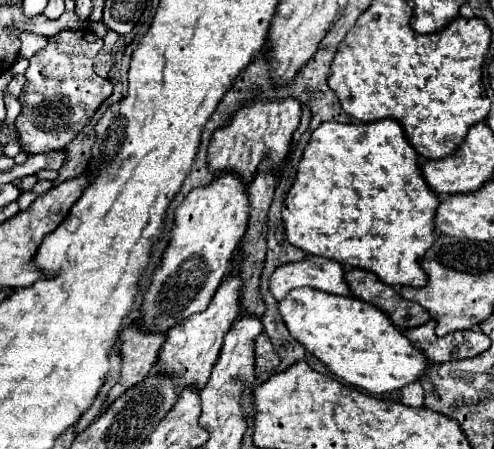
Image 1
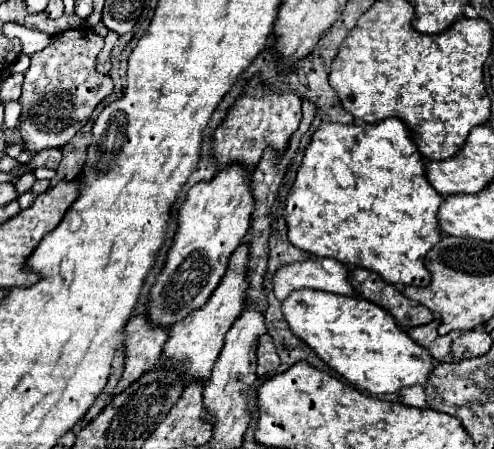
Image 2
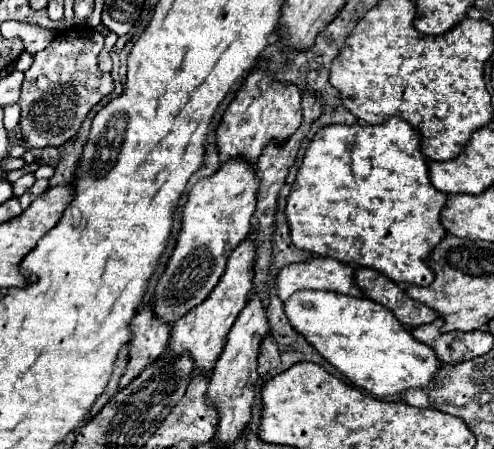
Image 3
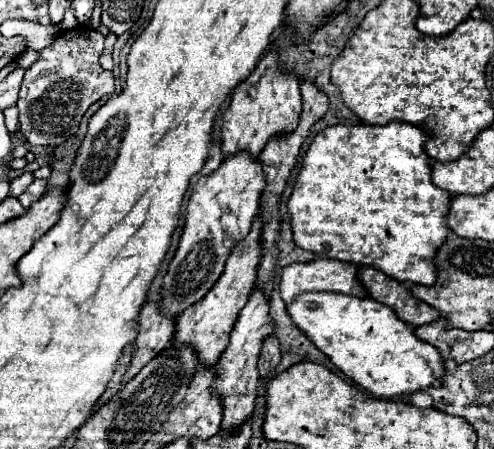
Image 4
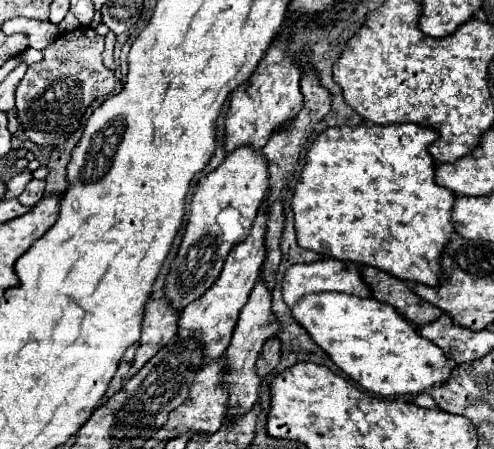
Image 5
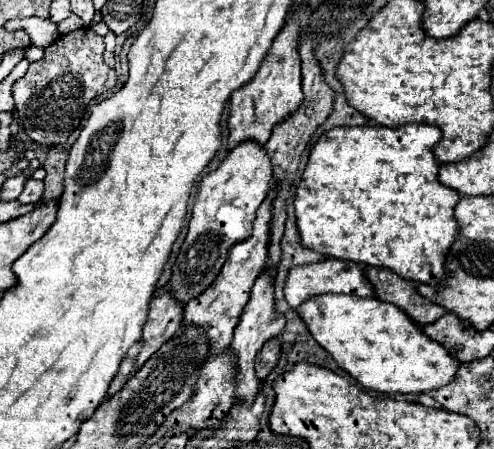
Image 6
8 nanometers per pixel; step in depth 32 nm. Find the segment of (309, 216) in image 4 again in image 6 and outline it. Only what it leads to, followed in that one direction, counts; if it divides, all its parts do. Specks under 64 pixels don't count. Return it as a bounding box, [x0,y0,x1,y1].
[296,124,460,284]

